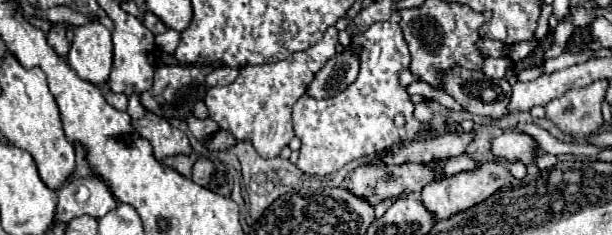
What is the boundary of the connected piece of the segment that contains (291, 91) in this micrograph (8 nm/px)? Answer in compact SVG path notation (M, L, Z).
M329 27L323 39L317 45L309 47L307 51L293 53L287 59L271 65L243 67L239 71L239 77L231 85L211 87L207 91L205 105L209 109L209 117L219 127L227 127L227 131L231 131L235 139L249 141L263 159L279 157L281 149L289 145L289 141L295 137L291 123L293 105L307 91L319 67L323 67L323 63L327 63L327 59L335 55L335 47L337 47L337 29Z

